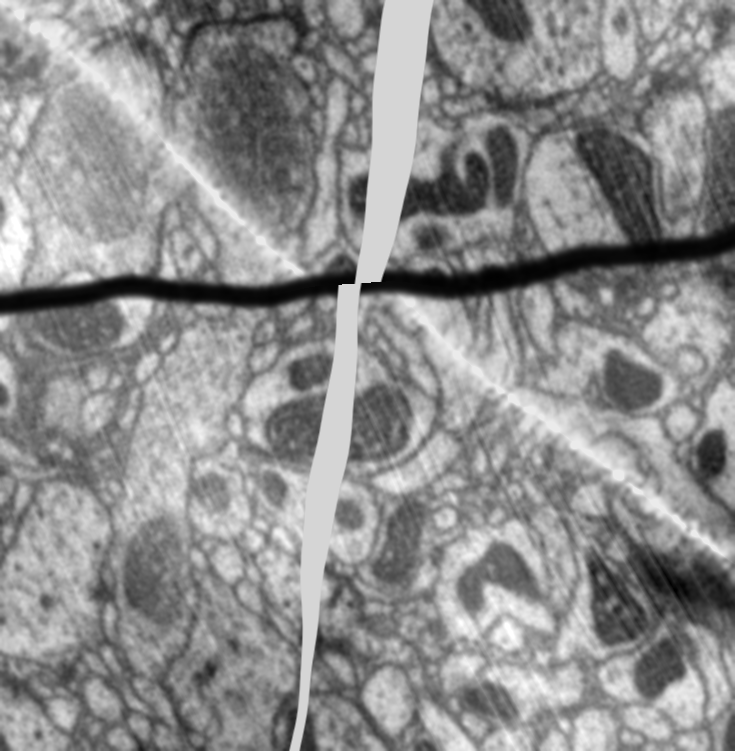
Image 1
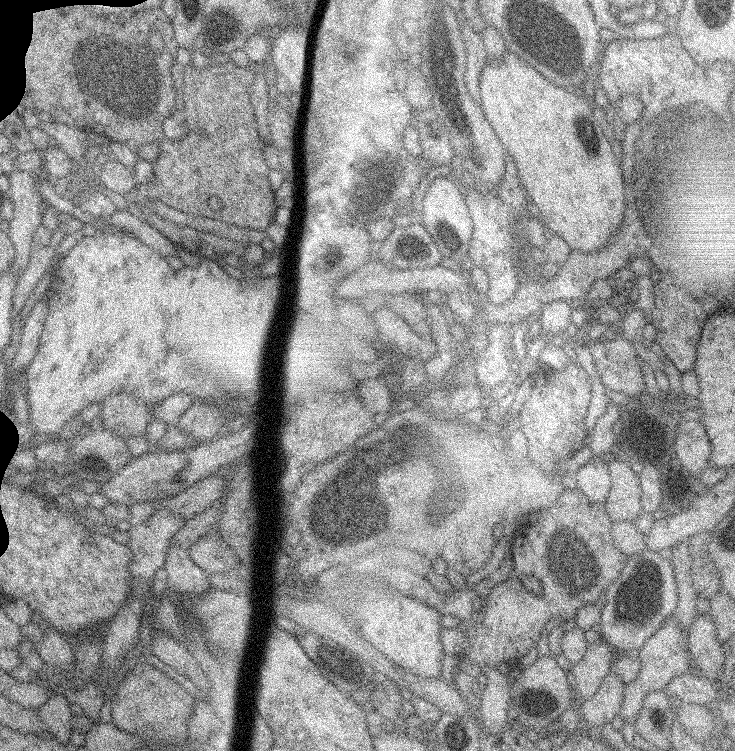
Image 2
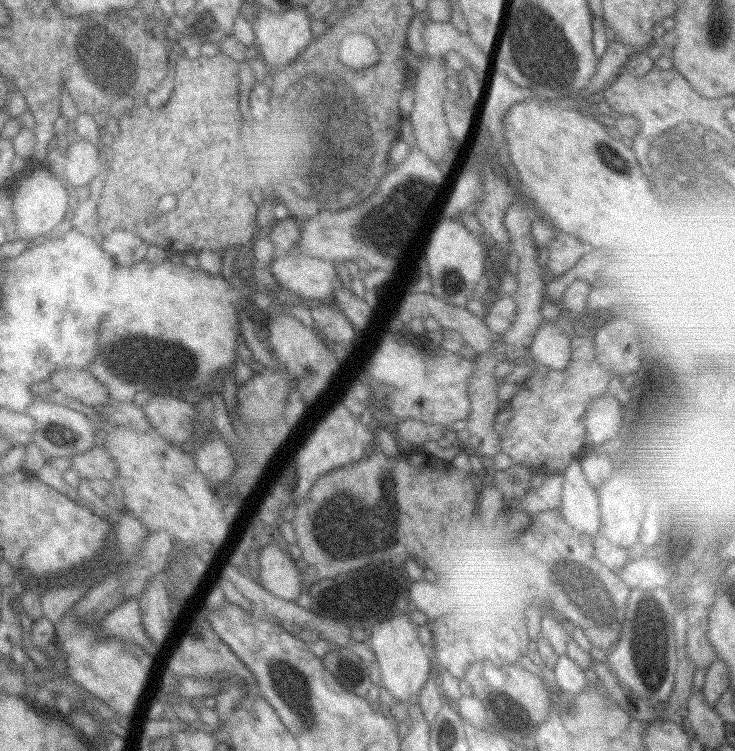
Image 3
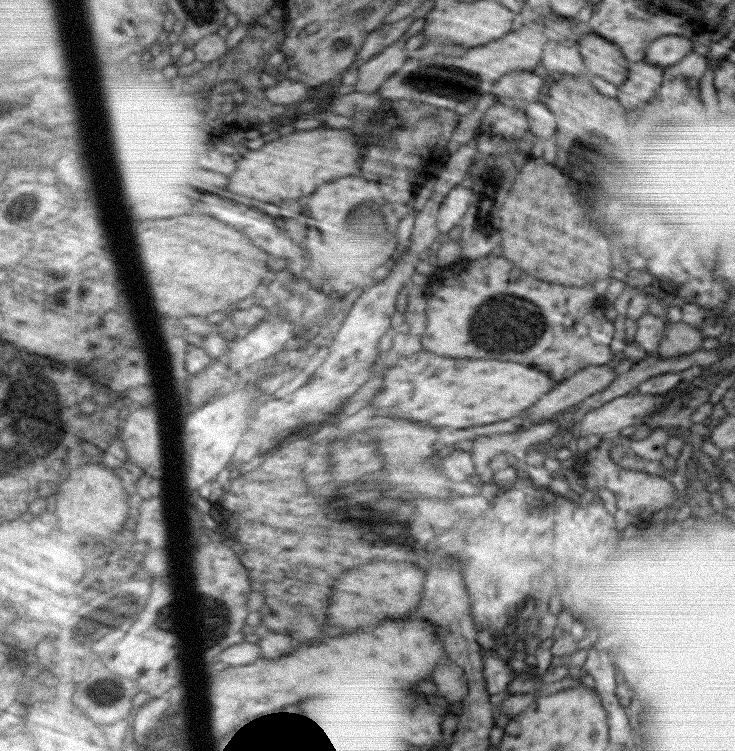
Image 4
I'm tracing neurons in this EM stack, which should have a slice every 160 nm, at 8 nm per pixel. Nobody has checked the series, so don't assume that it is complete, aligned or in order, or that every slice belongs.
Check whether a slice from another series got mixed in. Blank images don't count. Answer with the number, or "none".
4

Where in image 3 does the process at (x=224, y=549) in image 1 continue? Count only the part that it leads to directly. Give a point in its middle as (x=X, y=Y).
(x=281, y=576)

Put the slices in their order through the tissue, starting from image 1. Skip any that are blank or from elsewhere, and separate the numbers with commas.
1, 3, 2

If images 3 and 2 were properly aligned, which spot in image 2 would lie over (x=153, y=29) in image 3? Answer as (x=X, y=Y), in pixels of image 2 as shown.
(x=153, y=42)

